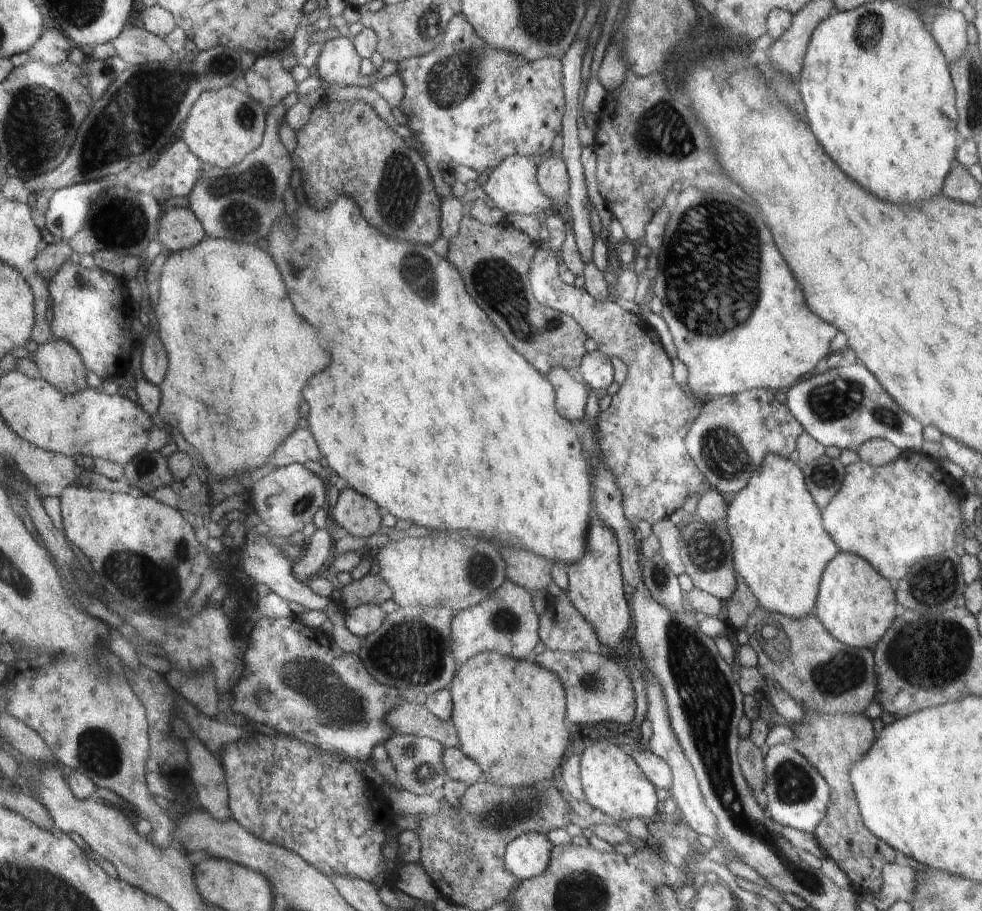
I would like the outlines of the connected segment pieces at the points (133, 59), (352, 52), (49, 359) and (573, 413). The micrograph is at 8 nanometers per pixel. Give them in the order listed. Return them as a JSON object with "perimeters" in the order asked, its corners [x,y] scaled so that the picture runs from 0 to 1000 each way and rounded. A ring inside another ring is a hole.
{"perimeters":[[[[130,27],[114,50],[132,72],[167,68],[177,59],[166,41],[153,35],[148,29]]],[[[342,42],[332,45],[320,78],[325,86],[338,94],[367,94],[367,68],[359,44]]],[[[55,372],[48,379],[42,379],[35,392],[40,397],[44,415],[61,430],[75,435],[90,426],[91,405],[86,400],[85,387],[73,377]]],[[[574,403],[561,404],[557,411],[558,417],[566,424],[566,443],[570,443],[570,452],[574,452],[578,461],[593,462],[601,426],[591,413]]]]}

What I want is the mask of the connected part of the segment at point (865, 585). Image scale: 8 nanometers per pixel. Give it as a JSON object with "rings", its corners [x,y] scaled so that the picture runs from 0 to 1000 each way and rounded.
{"rings":[[[855,608],[851,615],[847,615],[847,619],[843,619],[843,628],[839,628],[831,674],[835,681],[839,681],[839,685],[843,685],[843,694],[847,694],[851,703],[863,707],[865,711],[889,712],[913,677],[910,648],[902,633],[892,628],[880,613]]]}

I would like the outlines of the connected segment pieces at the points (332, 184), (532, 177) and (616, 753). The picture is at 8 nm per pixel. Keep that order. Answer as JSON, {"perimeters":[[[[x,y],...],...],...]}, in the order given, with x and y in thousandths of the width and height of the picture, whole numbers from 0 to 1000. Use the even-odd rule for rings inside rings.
{"perimeters":[[[[328,109],[325,114],[318,119],[317,126],[315,127],[315,135],[313,137],[310,137],[308,143],[305,145],[302,145],[303,147],[303,162],[300,167],[300,170],[302,171],[303,180],[307,183],[307,189],[310,187],[312,189],[312,200],[313,204],[310,210],[310,218],[313,218],[312,221],[320,226],[320,228],[330,228],[330,224],[338,224],[338,220],[346,218],[347,216],[356,216],[358,220],[363,221],[363,224],[366,224],[366,227],[369,228],[370,237],[375,237],[375,241],[379,241],[379,246],[383,246],[383,250],[387,250],[387,255],[395,255],[395,259],[399,259],[401,263],[409,263],[411,266],[426,266],[426,268],[436,268],[440,270],[440,268],[444,268],[444,263],[448,263],[448,259],[450,259],[450,218],[448,216],[448,206],[444,206],[444,202],[442,202],[442,198],[440,196],[440,193],[444,193],[444,191],[439,191],[438,187],[436,186],[436,182],[434,181],[434,170],[433,167],[426,166],[424,161],[421,161],[420,156],[418,156],[416,151],[409,151],[405,147],[403,147],[403,141],[400,138],[395,138],[385,125],[383,125],[383,122],[376,115],[370,112],[352,112],[352,111],[336,111],[333,109]]],[[[521,170],[512,176],[500,191],[491,205],[505,228],[519,234],[538,235],[538,237],[554,238],[562,229],[561,220],[549,207],[547,202],[548,177],[544,173]]],[[[604,813],[593,828],[592,862],[598,881],[605,888],[609,887],[620,896],[626,905],[629,901],[637,902],[642,898],[664,899],[668,894],[668,867],[664,857],[656,852],[655,844],[646,832],[624,816]]]]}

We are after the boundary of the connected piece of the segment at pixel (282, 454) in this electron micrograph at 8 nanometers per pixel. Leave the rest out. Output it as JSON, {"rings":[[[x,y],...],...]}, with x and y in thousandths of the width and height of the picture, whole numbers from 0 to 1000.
{"rings":[[[301,472],[297,476],[297,483],[291,483],[288,491],[280,496],[274,505],[272,516],[294,510],[295,508],[303,508],[309,510],[312,507],[324,507],[328,503],[328,497],[322,483],[318,479],[318,474],[312,472]]]}

